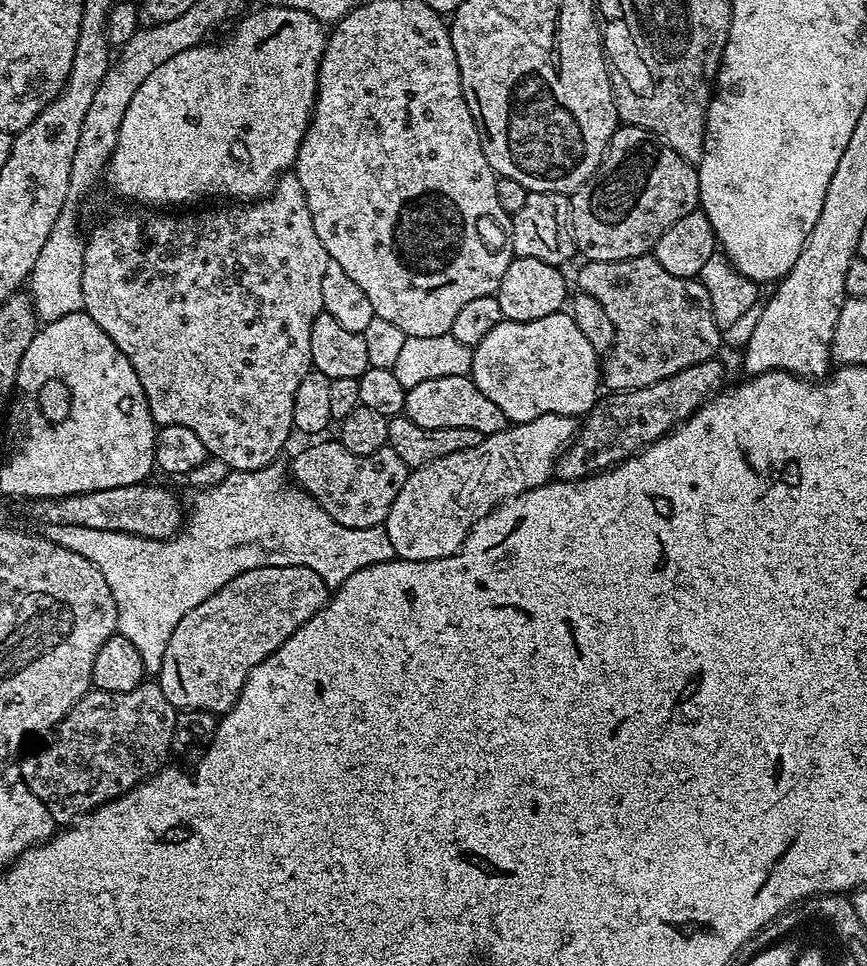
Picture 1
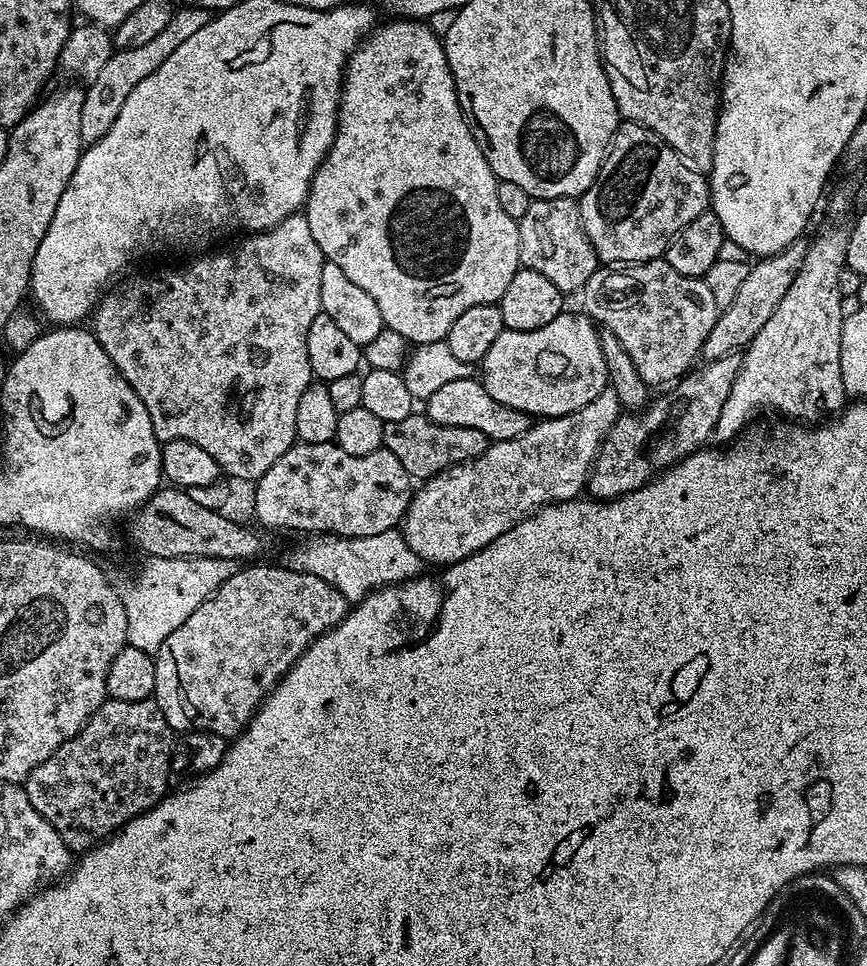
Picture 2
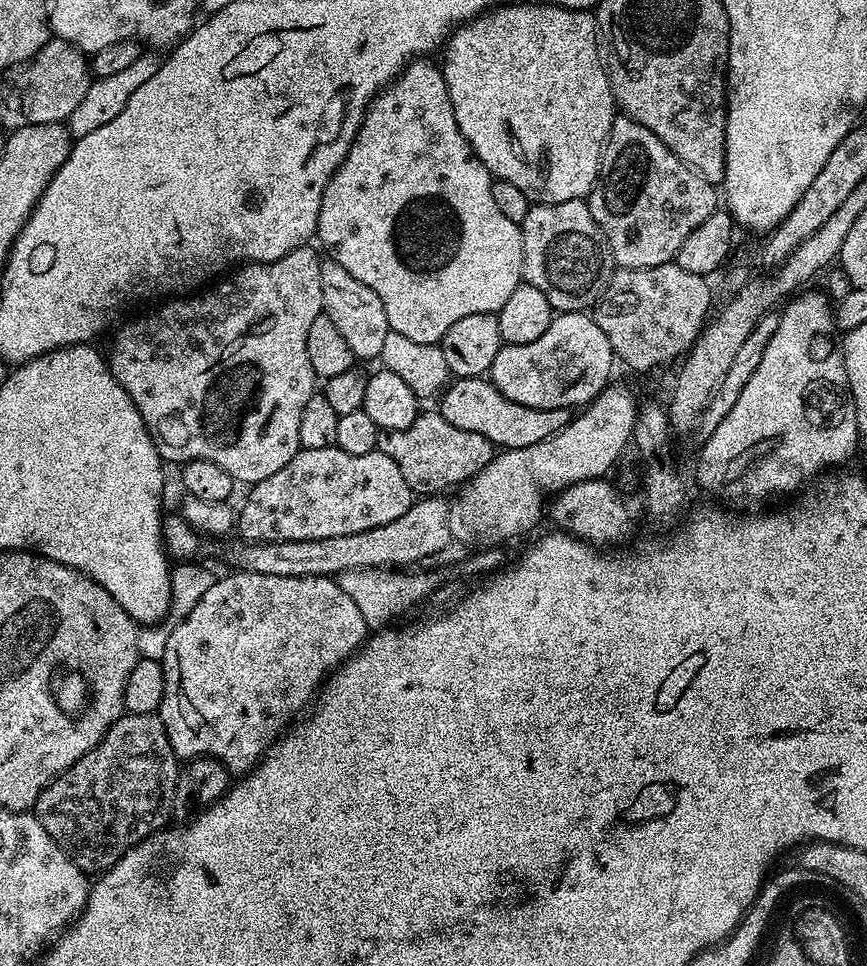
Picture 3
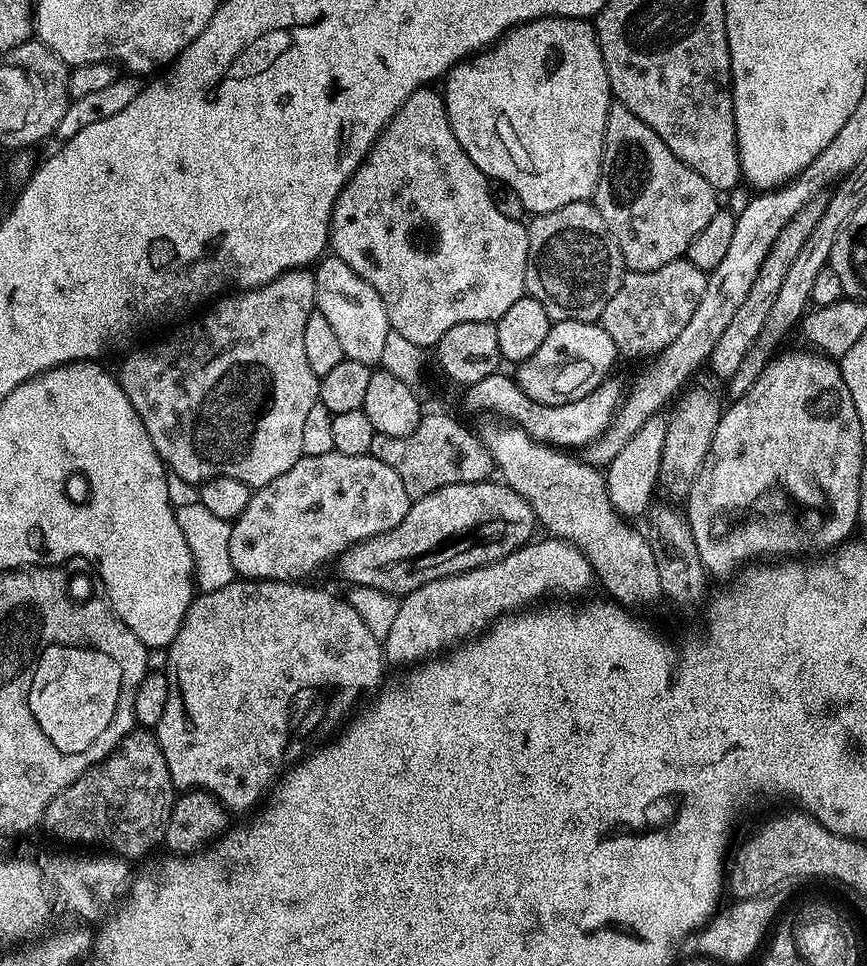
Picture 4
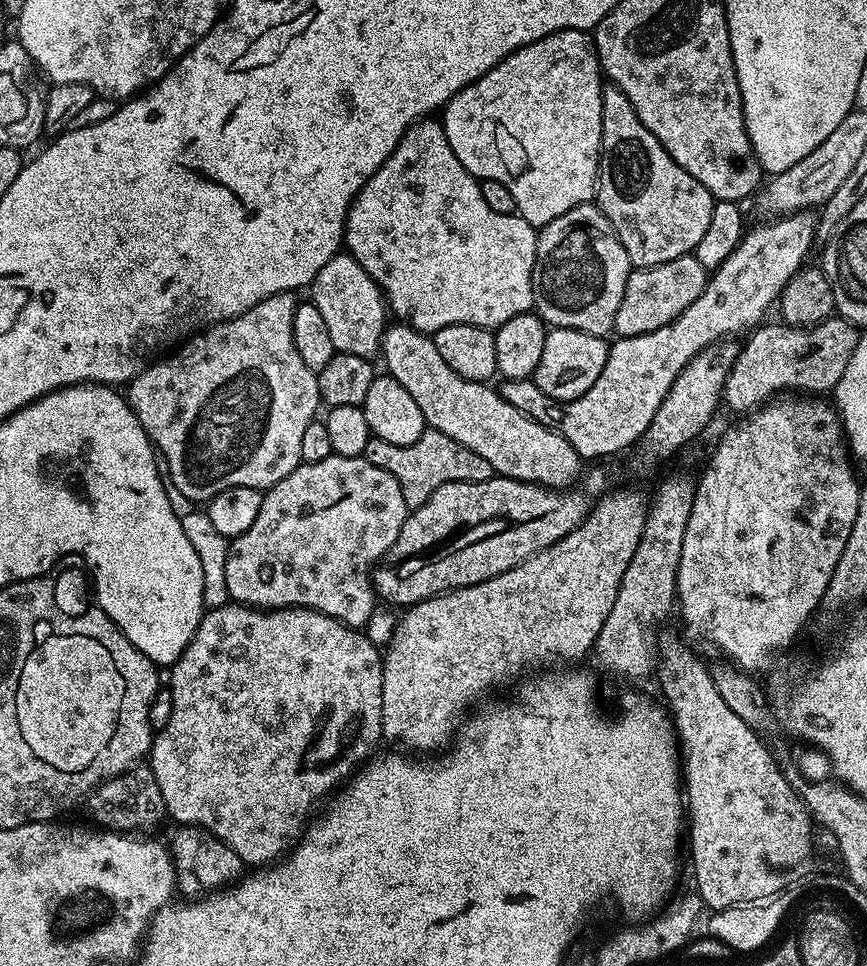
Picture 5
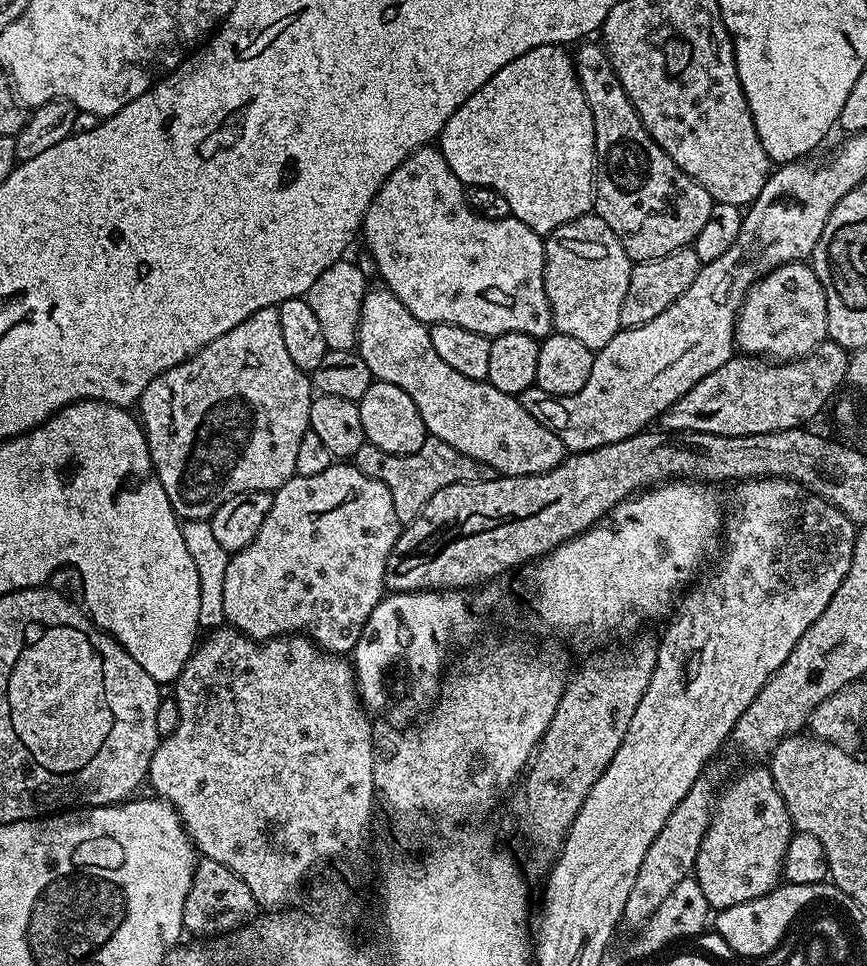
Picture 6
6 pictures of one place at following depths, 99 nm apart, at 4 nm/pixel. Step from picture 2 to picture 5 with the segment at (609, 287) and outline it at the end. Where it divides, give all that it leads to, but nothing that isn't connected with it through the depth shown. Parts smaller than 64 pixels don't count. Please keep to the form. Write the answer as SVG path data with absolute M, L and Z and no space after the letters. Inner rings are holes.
M694 254L662 262L653 268L636 268L629 271L618 314L614 314L615 335L637 336L650 330L658 330L658 326L666 326L674 318L678 318L678 314L682 314L682 310L686 310L686 306L690 306L690 302L694 302L698 294L702 294L708 284L708 277L709 273Z

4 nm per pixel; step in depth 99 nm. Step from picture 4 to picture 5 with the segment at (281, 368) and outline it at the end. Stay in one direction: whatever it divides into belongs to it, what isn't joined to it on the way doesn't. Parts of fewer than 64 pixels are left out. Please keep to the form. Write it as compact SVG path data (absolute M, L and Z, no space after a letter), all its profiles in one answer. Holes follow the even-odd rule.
M293 293L274 294L258 302L258 306L246 310L246 314L223 320L220 324L212 324L195 333L191 338L185 339L176 350L180 352L173 351L168 354L173 354L173 356L168 356L165 360L158 361L157 364L156 361L149 363L148 367L141 370L127 385L128 405L134 410L138 422L142 422L146 434L152 440L157 453L162 457L162 464L166 469L166 476L171 487L173 489L176 487L186 499L207 502L213 500L218 494L222 494L222 490L230 490L234 486L250 486L267 490L273 488L282 478L286 478L286 474L290 474L301 464L302 433L305 432L306 426L310 426L312 420L317 419L319 412L316 411L322 408L322 401L316 381L317 373L312 372L310 366L302 362L298 350L294 350L294 314L297 303L297 297Z

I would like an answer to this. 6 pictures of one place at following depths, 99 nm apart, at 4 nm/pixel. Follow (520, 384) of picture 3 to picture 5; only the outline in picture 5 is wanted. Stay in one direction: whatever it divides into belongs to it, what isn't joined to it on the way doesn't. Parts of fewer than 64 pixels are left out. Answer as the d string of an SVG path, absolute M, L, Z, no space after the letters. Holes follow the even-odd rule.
M549 327L546 331L546 342L542 346L542 358L538 358L534 373L538 390L557 402L573 400L586 394L586 390L590 390L594 382L598 382L602 366L606 366L608 346L609 341L603 336L591 336L582 330Z

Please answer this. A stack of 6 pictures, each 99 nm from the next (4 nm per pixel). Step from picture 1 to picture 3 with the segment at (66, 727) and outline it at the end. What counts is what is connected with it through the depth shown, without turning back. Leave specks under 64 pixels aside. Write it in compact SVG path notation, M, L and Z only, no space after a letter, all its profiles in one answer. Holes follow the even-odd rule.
M125 712L86 755L48 783L36 799L34 814L42 822L42 828L80 869L86 874L96 874L113 866L126 850L159 832L173 819L177 775L178 758L159 715Z

